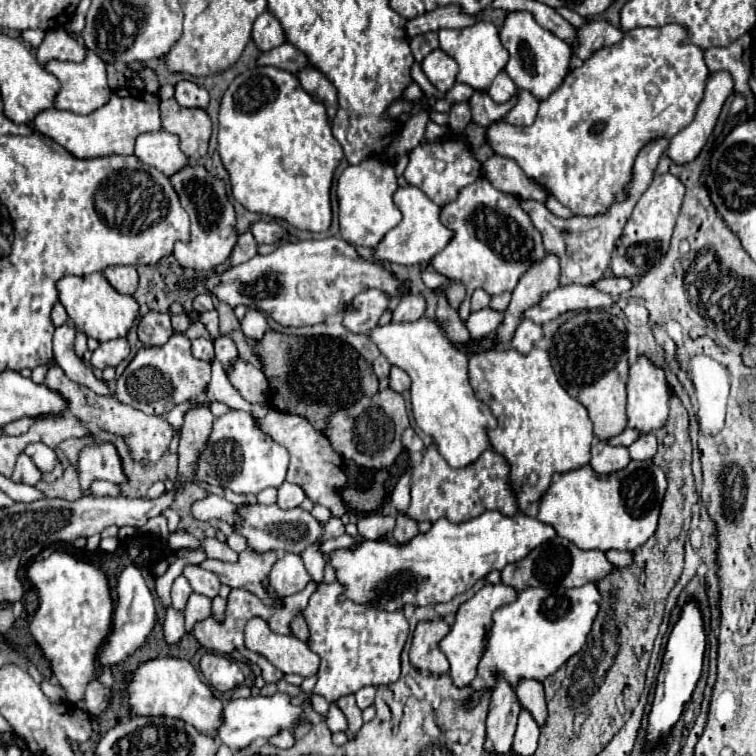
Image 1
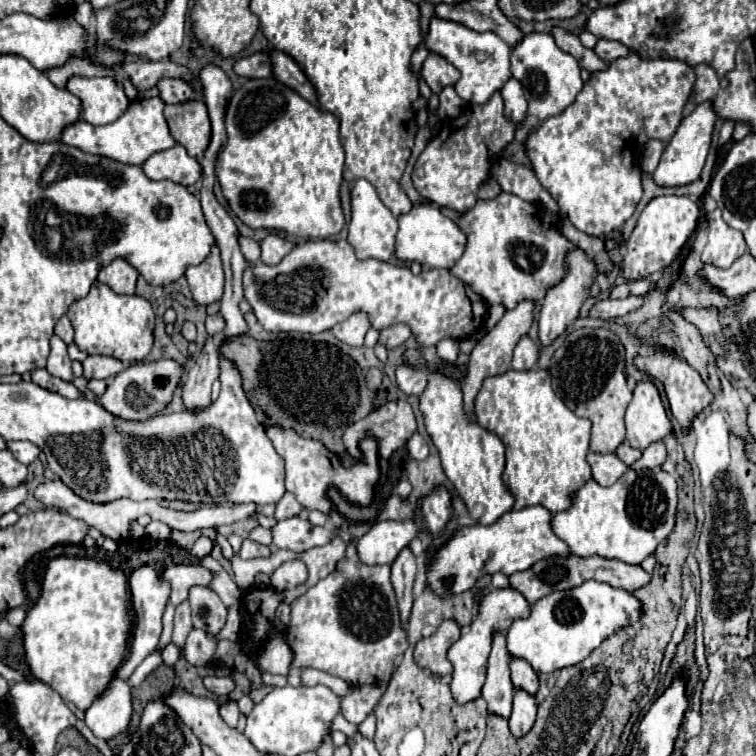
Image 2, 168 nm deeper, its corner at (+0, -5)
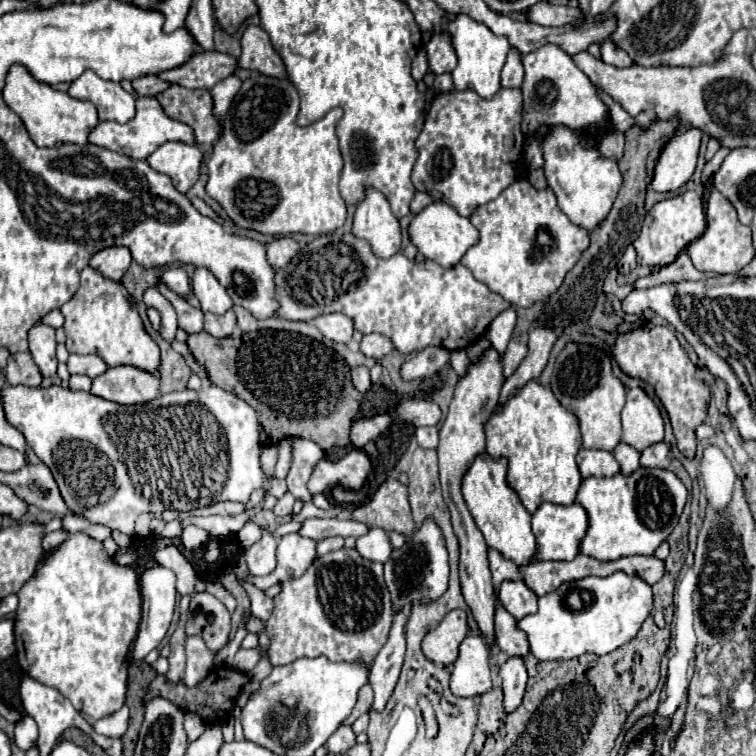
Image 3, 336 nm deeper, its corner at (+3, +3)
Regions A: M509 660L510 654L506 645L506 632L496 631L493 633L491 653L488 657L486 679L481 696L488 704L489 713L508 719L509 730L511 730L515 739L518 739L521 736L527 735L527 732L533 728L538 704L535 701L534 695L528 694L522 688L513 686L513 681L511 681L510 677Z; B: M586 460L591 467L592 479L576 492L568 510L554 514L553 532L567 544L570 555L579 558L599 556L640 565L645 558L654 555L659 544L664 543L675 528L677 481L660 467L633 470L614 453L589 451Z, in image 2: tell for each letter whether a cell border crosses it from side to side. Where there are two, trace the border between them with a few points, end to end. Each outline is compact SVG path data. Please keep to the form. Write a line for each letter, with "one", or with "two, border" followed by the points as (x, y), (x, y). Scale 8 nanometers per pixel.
A: two, border (515, 687), (512, 703), (508, 719)
B: two, border (628, 467), (610, 485), (603, 486), (592, 479)

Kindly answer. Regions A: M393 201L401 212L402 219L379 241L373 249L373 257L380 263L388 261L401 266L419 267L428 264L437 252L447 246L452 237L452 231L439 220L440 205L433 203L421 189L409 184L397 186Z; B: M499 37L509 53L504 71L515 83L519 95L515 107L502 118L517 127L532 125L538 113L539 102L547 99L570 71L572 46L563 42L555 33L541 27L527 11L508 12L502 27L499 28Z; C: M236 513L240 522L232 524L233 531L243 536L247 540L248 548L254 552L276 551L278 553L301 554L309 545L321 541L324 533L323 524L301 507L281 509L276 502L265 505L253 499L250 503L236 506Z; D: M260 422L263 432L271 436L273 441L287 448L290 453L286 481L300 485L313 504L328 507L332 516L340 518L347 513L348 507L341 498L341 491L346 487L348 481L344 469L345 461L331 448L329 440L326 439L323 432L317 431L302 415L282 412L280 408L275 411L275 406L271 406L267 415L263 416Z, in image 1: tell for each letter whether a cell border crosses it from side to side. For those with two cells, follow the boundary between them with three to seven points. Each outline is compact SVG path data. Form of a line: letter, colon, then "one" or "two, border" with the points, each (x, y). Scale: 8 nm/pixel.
A: one
B: two, border (518, 90), (528, 90), (539, 101)
C: one
D: one

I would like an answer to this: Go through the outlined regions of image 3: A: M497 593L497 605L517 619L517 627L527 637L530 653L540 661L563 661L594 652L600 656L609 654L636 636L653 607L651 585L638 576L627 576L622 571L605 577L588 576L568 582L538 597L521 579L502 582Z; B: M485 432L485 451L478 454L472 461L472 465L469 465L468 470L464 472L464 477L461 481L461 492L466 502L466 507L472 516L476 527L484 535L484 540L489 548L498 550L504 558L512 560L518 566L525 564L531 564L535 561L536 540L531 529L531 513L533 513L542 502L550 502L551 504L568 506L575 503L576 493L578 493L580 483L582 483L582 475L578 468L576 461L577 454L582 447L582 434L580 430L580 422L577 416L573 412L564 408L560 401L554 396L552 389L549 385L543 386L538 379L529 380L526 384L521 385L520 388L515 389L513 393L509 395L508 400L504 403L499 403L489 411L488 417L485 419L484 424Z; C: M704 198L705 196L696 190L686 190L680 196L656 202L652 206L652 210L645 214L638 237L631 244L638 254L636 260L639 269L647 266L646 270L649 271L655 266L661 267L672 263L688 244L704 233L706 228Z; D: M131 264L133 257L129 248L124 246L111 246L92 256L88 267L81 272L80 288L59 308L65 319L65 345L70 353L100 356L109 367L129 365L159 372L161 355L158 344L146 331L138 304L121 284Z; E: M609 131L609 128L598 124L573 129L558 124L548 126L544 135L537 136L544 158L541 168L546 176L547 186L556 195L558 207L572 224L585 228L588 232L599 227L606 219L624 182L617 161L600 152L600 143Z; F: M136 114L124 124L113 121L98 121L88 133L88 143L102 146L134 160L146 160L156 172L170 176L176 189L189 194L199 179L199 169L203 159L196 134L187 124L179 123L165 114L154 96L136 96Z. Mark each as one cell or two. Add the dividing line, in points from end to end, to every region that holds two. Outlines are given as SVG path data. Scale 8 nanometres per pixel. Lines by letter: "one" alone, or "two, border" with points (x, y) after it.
A: two, border (539, 597), (536, 601), (536, 611), (517, 619)
B: two, border (484, 451), (494, 457), (503, 455), (507, 459), (506, 481), (521, 503), (531, 512)
C: one
D: two, border (89, 264), (106, 278), (120, 283)
E: one
F: two, border (195, 142), (165, 141), (145, 159)

